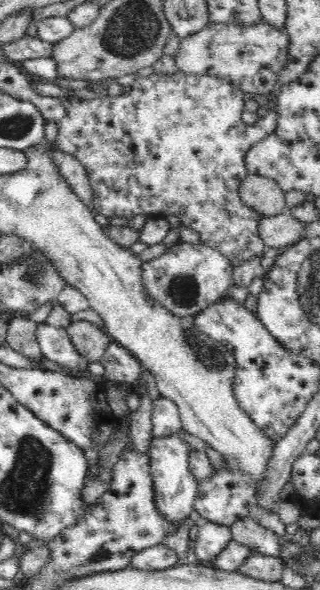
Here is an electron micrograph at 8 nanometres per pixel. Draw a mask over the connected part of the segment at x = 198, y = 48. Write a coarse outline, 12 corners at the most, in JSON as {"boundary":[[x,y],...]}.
{"boundary":[[210,23],[181,38],[179,71],[275,91],[285,30]]}

